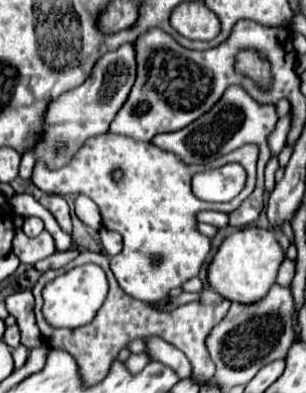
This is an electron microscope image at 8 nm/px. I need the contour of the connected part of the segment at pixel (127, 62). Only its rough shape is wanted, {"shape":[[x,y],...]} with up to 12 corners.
{"shape":[[132,44],[104,54],[82,86],[46,112],[46,136],[22,156],[60,168],[104,134],[136,78]]}

